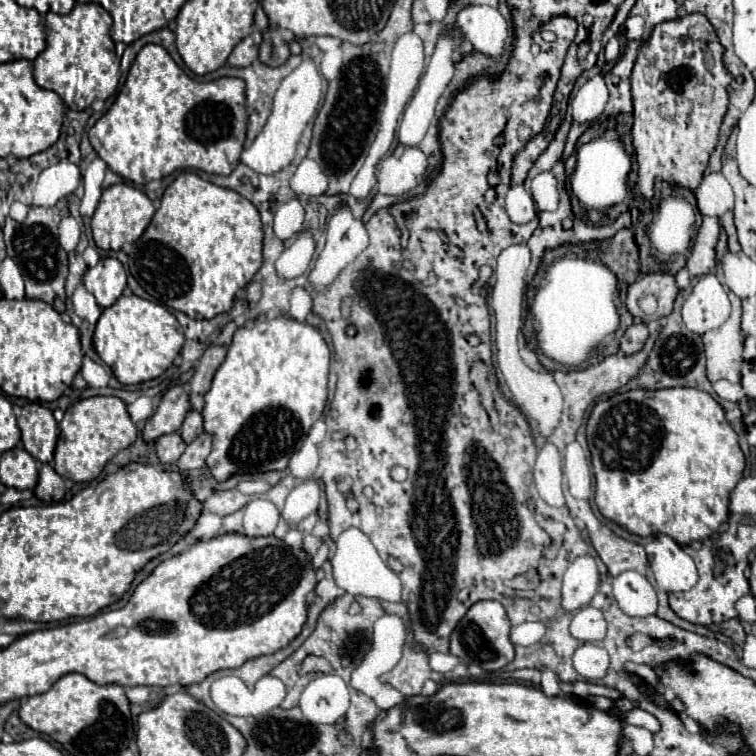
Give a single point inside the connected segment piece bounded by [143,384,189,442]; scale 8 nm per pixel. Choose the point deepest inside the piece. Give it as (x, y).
(174, 406)

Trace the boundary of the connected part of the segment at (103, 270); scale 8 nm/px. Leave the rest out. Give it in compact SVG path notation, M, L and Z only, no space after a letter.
M103 258L95 268L89 268L83 276L85 288L95 296L101 308L111 306L127 286L127 274L123 264L115 258Z

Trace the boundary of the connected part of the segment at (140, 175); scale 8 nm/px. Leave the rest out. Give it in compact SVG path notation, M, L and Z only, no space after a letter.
M147 44L137 54L129 76L113 102L113 106L89 130L89 142L97 156L125 180L137 186L149 180L161 180L175 170L203 170L207 174L231 174L245 142L247 110L245 110L245 82L241 78L219 78L215 82L191 80L167 54L163 46Z

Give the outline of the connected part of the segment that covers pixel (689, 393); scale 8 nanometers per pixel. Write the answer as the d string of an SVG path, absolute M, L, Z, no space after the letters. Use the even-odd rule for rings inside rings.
M697 388L627 390L599 400L586 424L595 474L595 504L601 514L639 536L667 534L677 544L711 538L729 518L729 492L743 478L745 456L715 398Z

